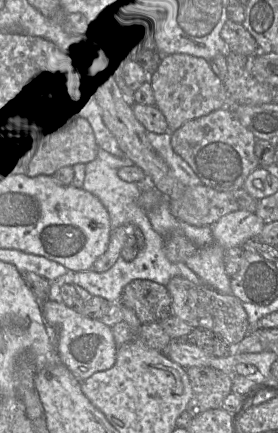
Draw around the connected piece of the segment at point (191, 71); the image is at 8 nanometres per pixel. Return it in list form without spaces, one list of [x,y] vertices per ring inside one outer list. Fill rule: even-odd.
[[[188,54],[163,56],[157,70],[151,75],[150,83],[155,105],[165,116],[169,131],[229,105],[223,81],[212,71],[210,63],[201,57]]]

